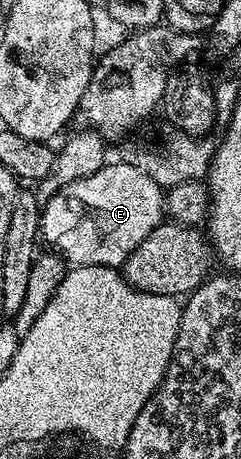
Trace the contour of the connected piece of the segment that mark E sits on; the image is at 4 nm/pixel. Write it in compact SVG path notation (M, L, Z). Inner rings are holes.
M128 162L105 163L94 174L76 179L55 189L40 210L38 232L41 241L50 245L65 261L74 266L121 267L138 246L163 222L166 214L166 194L139 165Z

